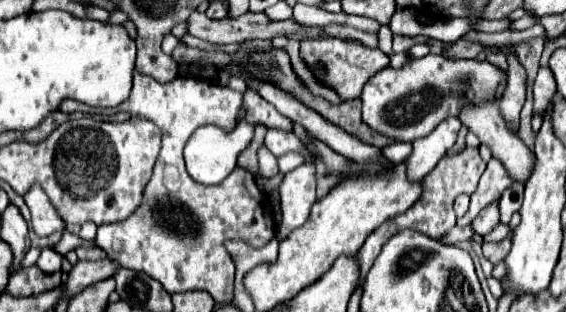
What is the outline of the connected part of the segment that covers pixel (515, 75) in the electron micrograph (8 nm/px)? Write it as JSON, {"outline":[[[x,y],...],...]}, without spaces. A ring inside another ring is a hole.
{"outline":[[[508,56],[508,86],[504,98],[500,100],[500,112],[512,132],[518,130],[518,114],[524,100],[526,100],[526,72],[518,64],[518,60],[514,60],[514,56]]]}

